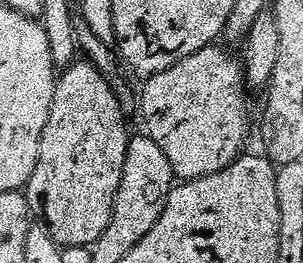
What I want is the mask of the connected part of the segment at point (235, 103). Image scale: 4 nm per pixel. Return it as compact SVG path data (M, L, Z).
M221 45L204 47L203 49L199 49L199 53L191 53L191 57L187 57L183 61L171 65L171 69L163 69L163 73L152 75L150 79L144 80L142 87L145 88L141 91L141 119L145 122L145 127L143 127L144 134L148 135L151 141L155 141L155 145L159 145L159 149L163 149L163 154L166 155L167 161L171 161L171 169L178 180L188 181L191 179L202 179L208 175L219 173L223 169L230 167L234 161L241 158L243 152L246 150L245 142L249 139L248 93L250 94L250 92L247 90L245 81L245 69L242 60L238 58L238 56L236 59L235 56L228 55L224 49L226 50L226 48Z

